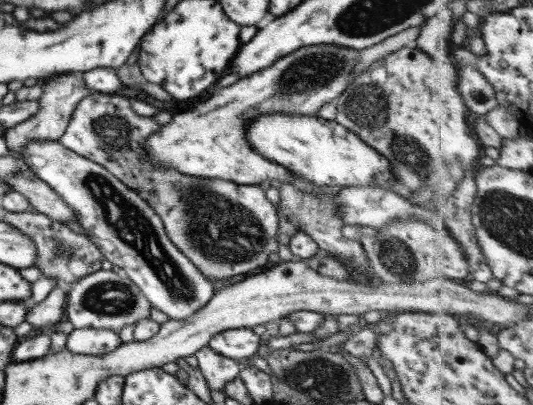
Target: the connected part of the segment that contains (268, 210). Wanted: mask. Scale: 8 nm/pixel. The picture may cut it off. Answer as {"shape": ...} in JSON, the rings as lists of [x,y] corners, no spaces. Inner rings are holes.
{"shape":[[[92,91],[89,96],[81,98],[81,102],[77,105],[77,108],[73,110],[73,114],[70,118],[69,125],[66,132],[61,135],[59,142],[69,150],[73,150],[82,157],[88,158],[97,164],[107,166],[107,169],[111,174],[115,175],[121,182],[124,182],[131,190],[135,190],[145,202],[149,203],[149,206],[153,207],[153,210],[160,216],[162,223],[164,224],[165,232],[169,237],[169,240],[185,255],[197,268],[203,273],[205,278],[215,277],[218,279],[231,278],[231,276],[237,276],[237,274],[248,274],[253,271],[263,268],[269,260],[271,253],[277,253],[279,250],[279,243],[277,241],[277,231],[279,229],[279,216],[275,210],[275,206],[265,197],[265,191],[261,189],[261,185],[241,185],[237,182],[229,182],[227,180],[221,180],[221,178],[193,178],[193,176],[185,176],[185,174],[179,174],[179,172],[153,172],[153,170],[147,170],[143,168],[143,164],[139,162],[139,154],[141,154],[141,144],[145,143],[145,139],[149,139],[153,133],[160,131],[161,126],[153,119],[153,117],[145,117],[137,114],[132,106],[132,101],[126,97],[118,95],[108,95],[97,91]]]}

